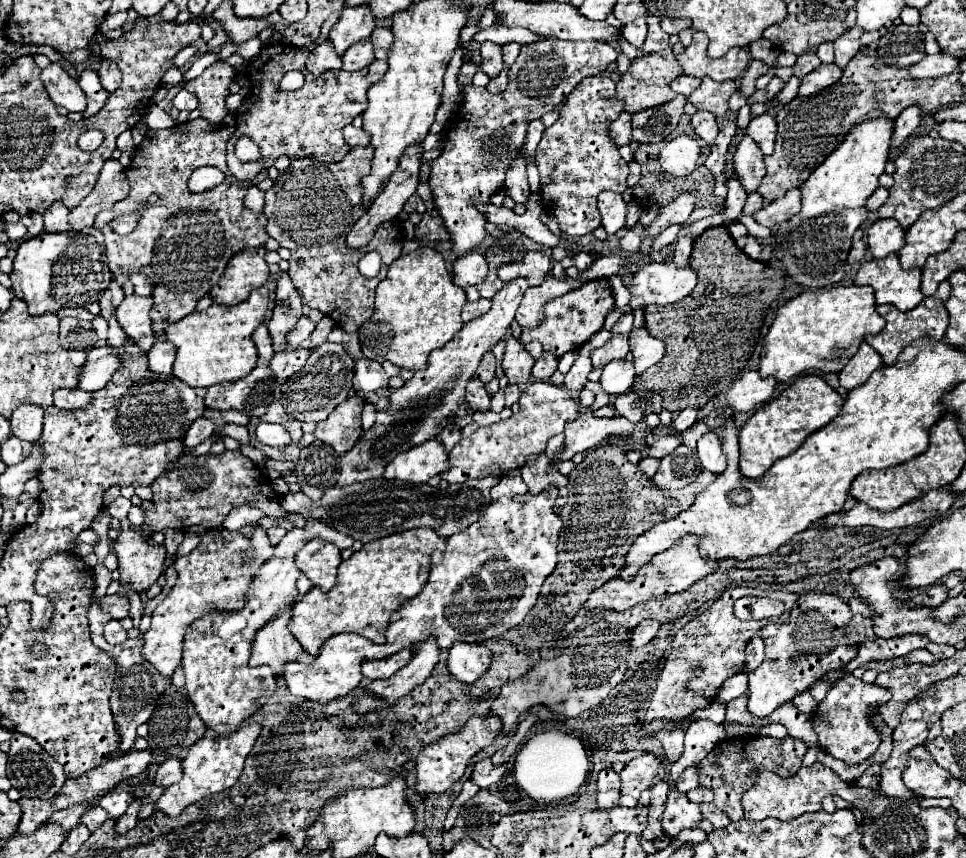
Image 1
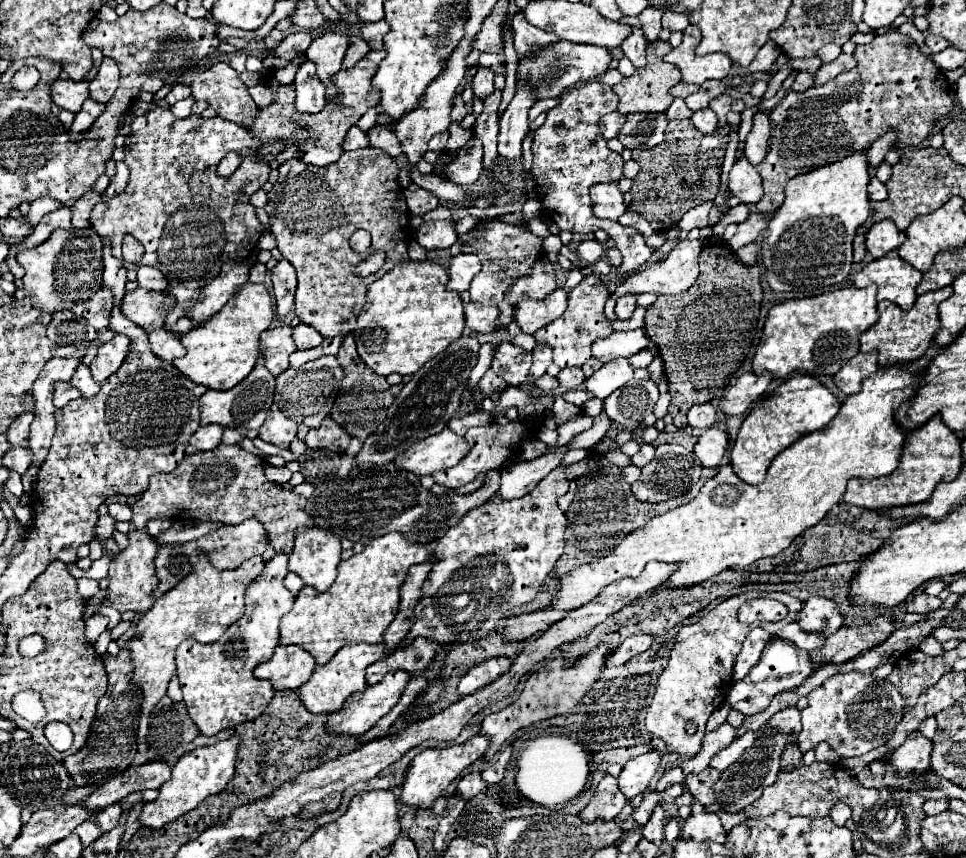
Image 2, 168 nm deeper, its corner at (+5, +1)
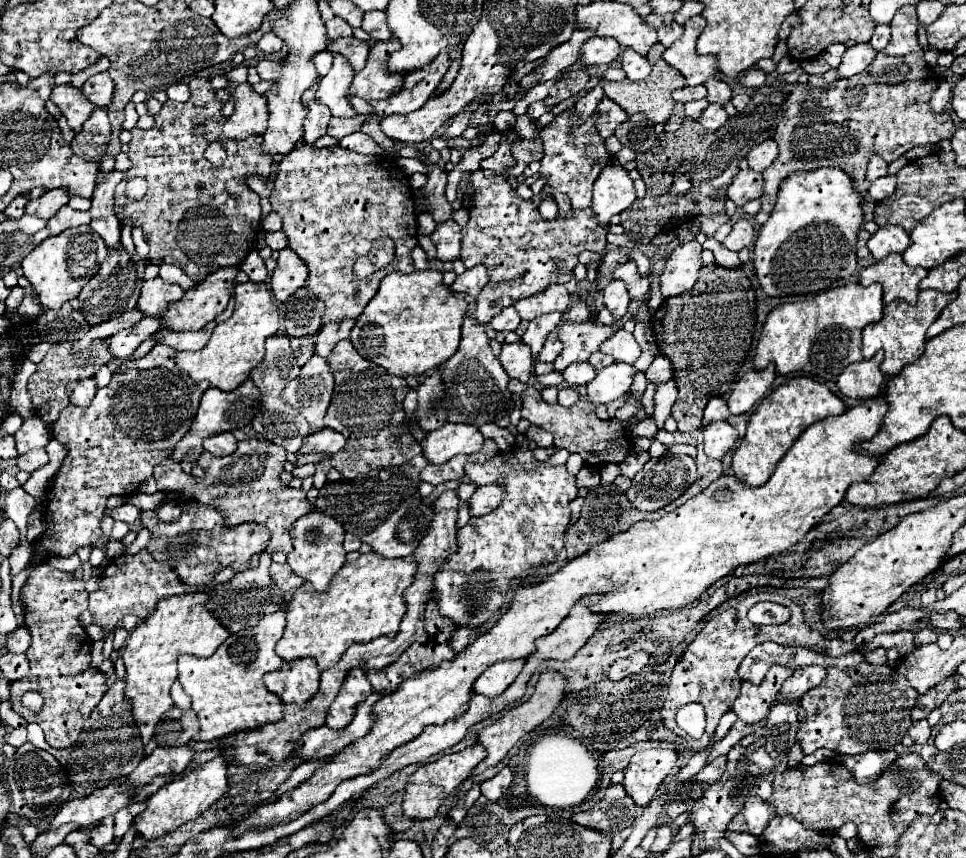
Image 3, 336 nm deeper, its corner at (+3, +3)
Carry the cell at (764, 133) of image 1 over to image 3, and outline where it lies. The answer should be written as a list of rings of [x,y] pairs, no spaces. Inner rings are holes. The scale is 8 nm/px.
[[[767,139],[759,145],[755,145],[755,149],[751,149],[751,153],[747,155],[747,163],[751,169],[763,171],[765,167],[769,167],[777,157],[777,143],[773,139]]]

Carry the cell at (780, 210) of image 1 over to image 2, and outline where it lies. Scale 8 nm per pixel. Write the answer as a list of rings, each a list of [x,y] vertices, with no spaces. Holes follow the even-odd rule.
[[[751,213],[743,223],[739,223],[737,225],[737,233],[727,241],[727,245],[731,247],[731,251],[737,251],[743,245],[749,245],[749,243],[757,241],[759,233],[767,227],[767,223],[769,223],[771,217],[773,217],[773,213],[769,213],[769,215]]]

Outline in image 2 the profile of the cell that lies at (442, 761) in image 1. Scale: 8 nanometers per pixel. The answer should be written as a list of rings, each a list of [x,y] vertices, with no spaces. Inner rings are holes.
[[[475,735],[469,741],[461,743],[461,745],[449,745],[445,749],[427,749],[423,753],[419,753],[413,761],[411,767],[407,769],[405,775],[405,783],[403,783],[403,793],[401,793],[401,801],[405,805],[411,807],[419,807],[419,809],[431,809],[433,801],[445,791],[445,787],[463,771],[467,769],[471,763],[475,763],[477,759],[483,757],[483,753],[489,747],[489,739],[485,739],[485,735]]]

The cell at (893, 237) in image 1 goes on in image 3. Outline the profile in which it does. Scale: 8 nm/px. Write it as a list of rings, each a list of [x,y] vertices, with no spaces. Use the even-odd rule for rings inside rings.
[[[887,225],[887,227],[879,227],[871,235],[867,245],[871,255],[879,261],[879,259],[885,259],[889,253],[903,253],[911,245],[911,237],[901,227]]]

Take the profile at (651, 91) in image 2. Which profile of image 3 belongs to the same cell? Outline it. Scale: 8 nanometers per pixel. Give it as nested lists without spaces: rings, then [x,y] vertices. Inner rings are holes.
[[[657,59],[651,67],[651,75],[643,81],[631,81],[631,79],[625,79],[625,81],[609,81],[603,85],[603,91],[605,95],[615,101],[617,105],[621,105],[621,109],[627,113],[627,115],[635,115],[635,113],[645,113],[653,123],[665,123],[671,115],[671,109],[675,105],[671,93],[679,87],[685,87],[685,81],[683,81],[683,75],[677,71],[677,69],[671,69],[671,65],[667,65],[663,59]]]

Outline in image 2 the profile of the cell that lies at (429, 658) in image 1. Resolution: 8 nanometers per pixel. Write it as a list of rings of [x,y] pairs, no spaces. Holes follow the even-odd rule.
[[[403,671],[387,673],[387,675],[381,679],[381,683],[369,685],[369,687],[365,687],[365,691],[361,691],[361,693],[357,693],[357,695],[351,695],[351,697],[345,701],[345,705],[343,705],[341,711],[337,711],[337,713],[333,713],[333,715],[327,717],[325,731],[327,731],[329,735],[353,735],[353,737],[361,737],[361,735],[363,735],[365,731],[369,731],[383,715],[387,715],[387,713],[393,709],[393,705],[399,701],[401,693],[405,691],[405,685],[407,685],[409,677],[411,677],[411,675],[409,675],[409,673],[403,673]]]

